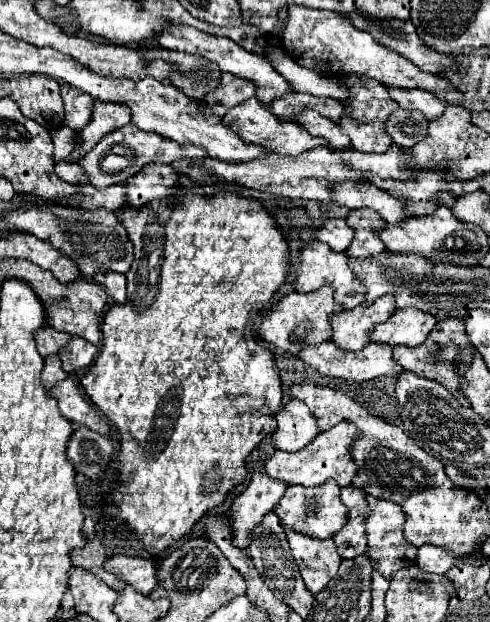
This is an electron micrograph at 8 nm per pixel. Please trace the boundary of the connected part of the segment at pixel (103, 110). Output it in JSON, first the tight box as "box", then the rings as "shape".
{"box":[66,101,130,163],"shape":[[[94,101],[94,113],[90,123],[76,133],[76,147],[66,157],[68,163],[78,163],[104,135],[130,123],[130,111],[120,103]]]}

